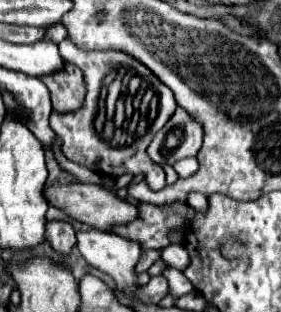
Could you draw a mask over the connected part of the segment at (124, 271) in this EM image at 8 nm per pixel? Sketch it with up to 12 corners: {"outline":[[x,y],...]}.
{"outline":[[87,229],[77,247],[89,265],[137,289],[139,245],[115,233]]}

